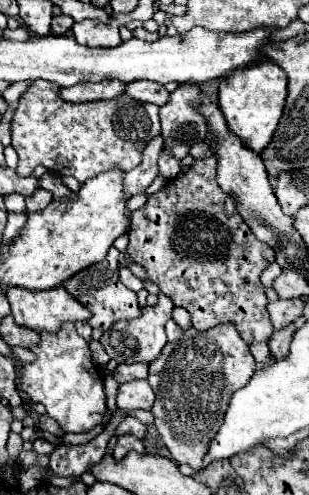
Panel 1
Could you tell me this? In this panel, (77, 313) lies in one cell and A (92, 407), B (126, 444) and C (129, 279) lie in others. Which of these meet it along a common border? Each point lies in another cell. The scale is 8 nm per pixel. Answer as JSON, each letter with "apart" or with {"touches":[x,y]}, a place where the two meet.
{"A":{"touches":[58,328]},"B":"apart","C":"apart"}

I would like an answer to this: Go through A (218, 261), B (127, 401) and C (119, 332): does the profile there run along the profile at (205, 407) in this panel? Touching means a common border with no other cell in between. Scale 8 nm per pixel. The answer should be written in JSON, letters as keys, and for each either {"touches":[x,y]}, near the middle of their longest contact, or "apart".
{"A":{"touches":[223,323]},"B":{"touches":[152,391]},"C":{"touches":[160,353]}}

